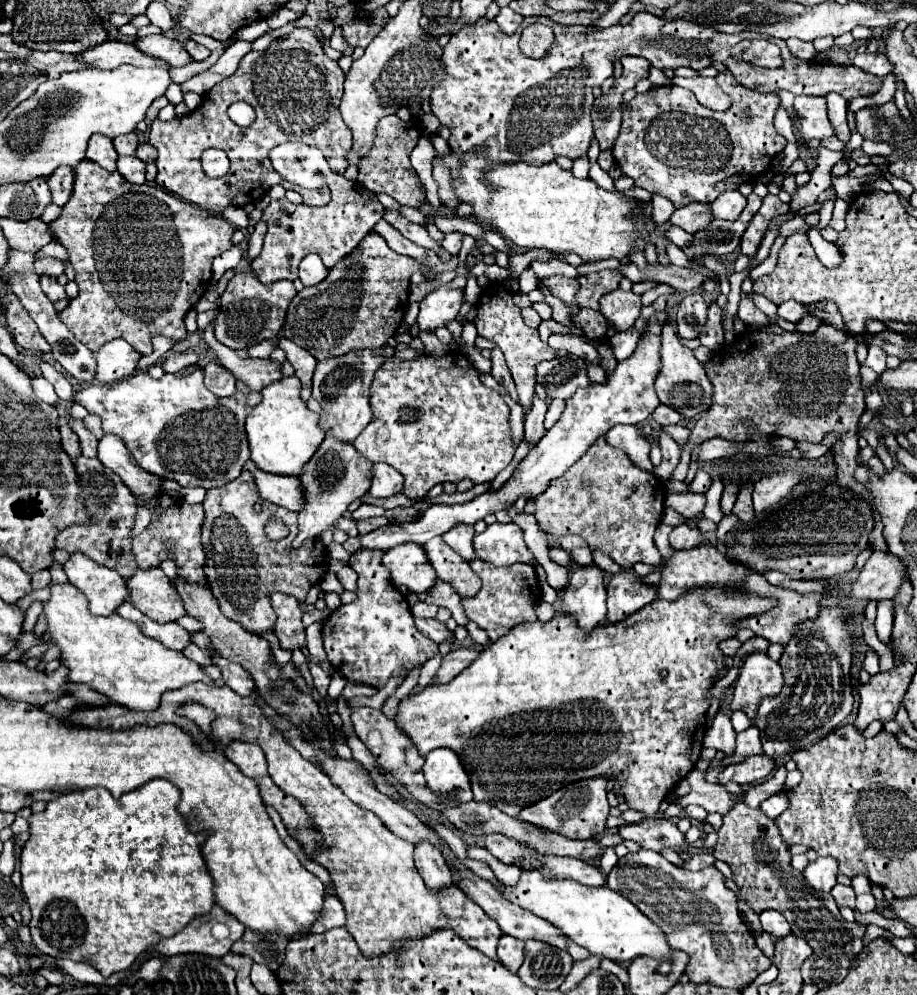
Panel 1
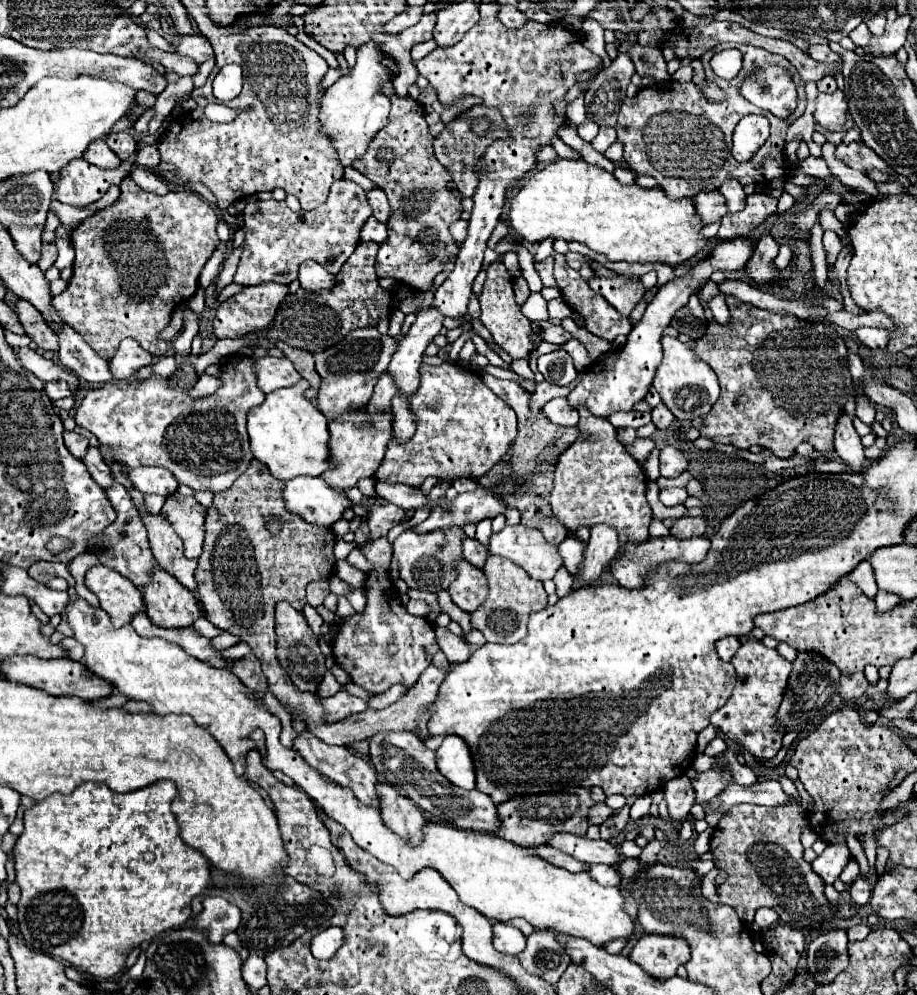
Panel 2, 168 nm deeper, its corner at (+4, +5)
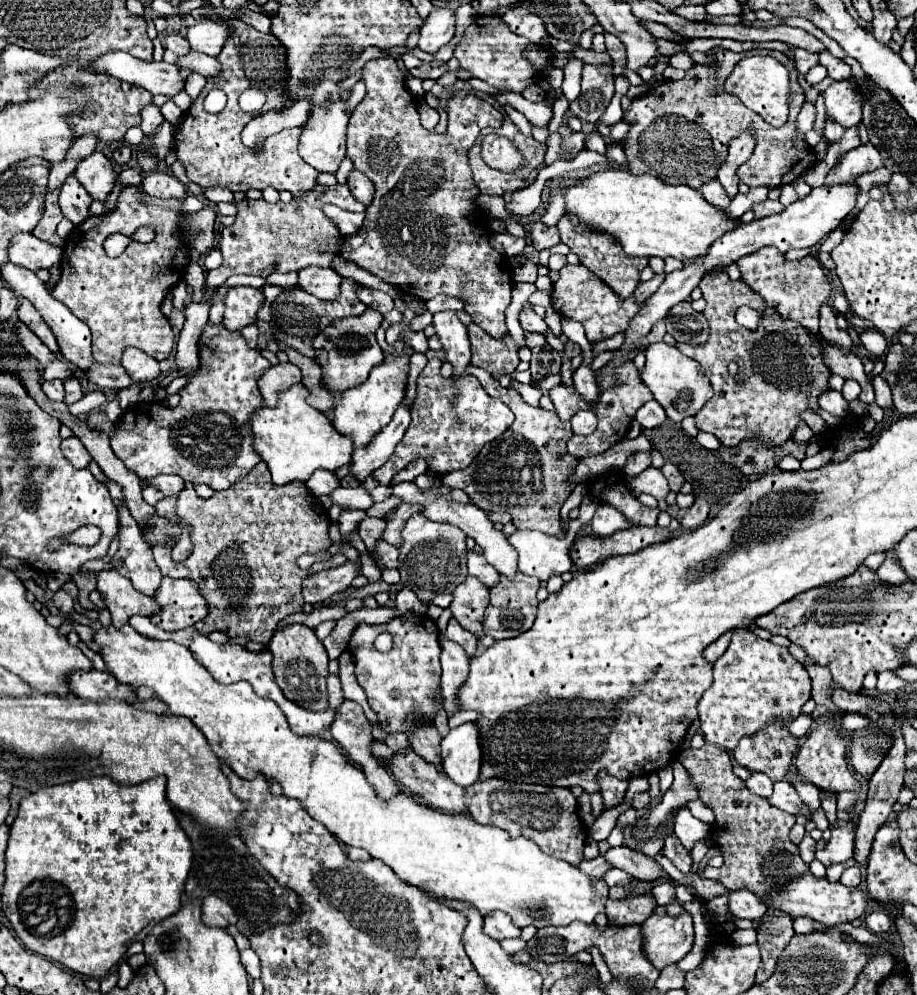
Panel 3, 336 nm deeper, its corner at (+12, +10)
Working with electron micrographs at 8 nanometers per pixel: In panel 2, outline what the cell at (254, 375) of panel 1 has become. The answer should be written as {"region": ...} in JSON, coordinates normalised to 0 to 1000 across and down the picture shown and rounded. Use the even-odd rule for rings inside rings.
{"region":[[[285,359],[276,361],[276,371],[280,377],[280,387],[287,395],[293,395],[304,389],[315,389],[322,387],[328,377],[322,373],[320,365],[313,359]]]}

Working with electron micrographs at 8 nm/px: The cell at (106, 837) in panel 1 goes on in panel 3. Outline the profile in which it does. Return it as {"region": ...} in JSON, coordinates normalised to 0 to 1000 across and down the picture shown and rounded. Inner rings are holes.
{"region":[[[117,780],[88,782],[82,786],[45,792],[23,804],[21,816],[19,816],[19,822],[14,826],[14,834],[10,840],[8,856],[5,856],[5,886],[3,886],[3,896],[1,896],[1,911],[3,911],[8,925],[12,927],[12,933],[16,935],[16,939],[23,943],[23,947],[32,955],[49,963],[56,963],[84,979],[91,979],[97,983],[112,983],[136,961],[143,947],[147,947],[160,931],[165,933],[173,925],[180,925],[195,915],[200,890],[202,890],[206,874],[208,874],[208,846],[204,838],[200,836],[200,832],[195,830],[186,808],[182,806],[180,782],[171,780],[171,782],[158,784],[147,790],[128,788]]]}

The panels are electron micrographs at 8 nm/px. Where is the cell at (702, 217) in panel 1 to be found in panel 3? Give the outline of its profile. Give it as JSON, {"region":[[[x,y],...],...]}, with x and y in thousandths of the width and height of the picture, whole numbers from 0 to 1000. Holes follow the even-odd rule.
{"region":[[[782,179],[773,181],[771,185],[767,185],[767,187],[764,187],[764,193],[767,193],[767,197],[769,197],[771,203],[778,203],[778,205],[784,207],[784,209],[793,209],[795,203],[797,203],[795,197],[793,197],[793,193],[788,191],[788,187],[784,185]]]}

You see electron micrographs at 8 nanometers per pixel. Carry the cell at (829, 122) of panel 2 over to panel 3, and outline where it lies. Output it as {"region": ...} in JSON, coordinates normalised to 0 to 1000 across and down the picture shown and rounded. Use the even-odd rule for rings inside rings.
{"region":[[[928,80],[908,82],[897,94],[902,117],[921,129],[937,125],[941,109],[941,98],[937,94],[939,92]]]}

